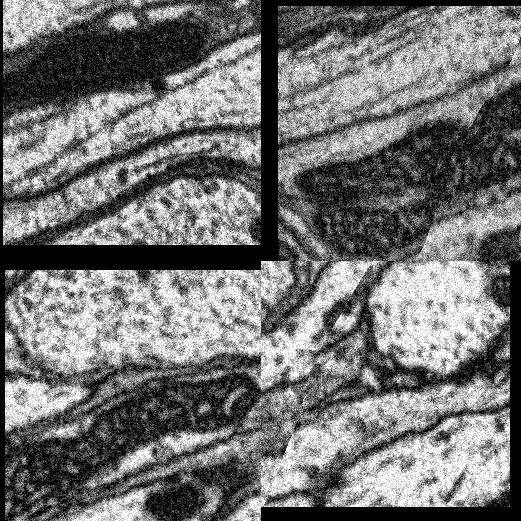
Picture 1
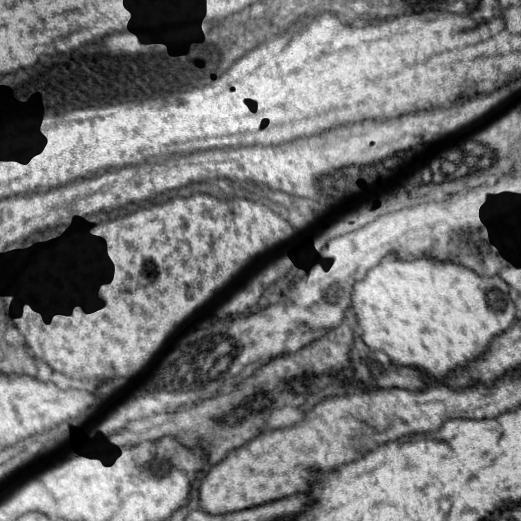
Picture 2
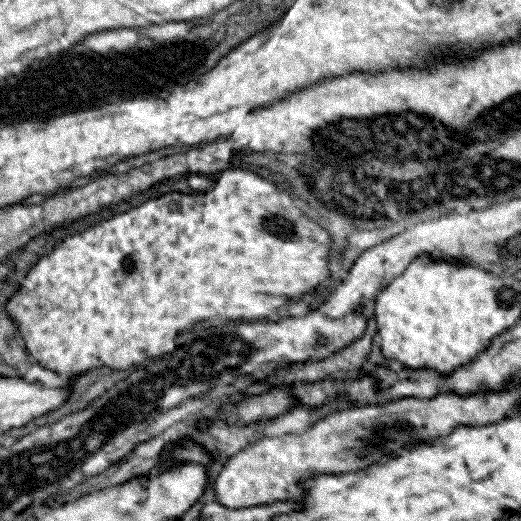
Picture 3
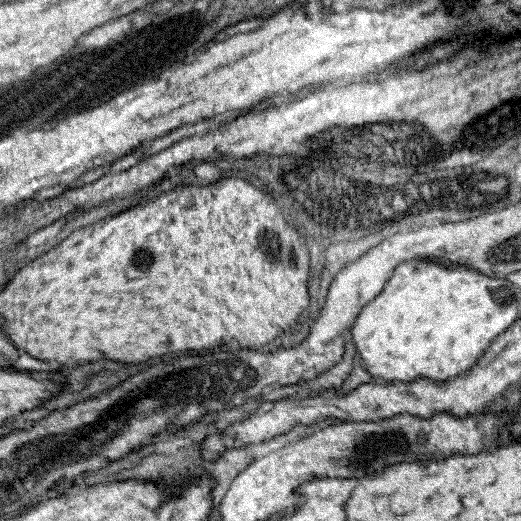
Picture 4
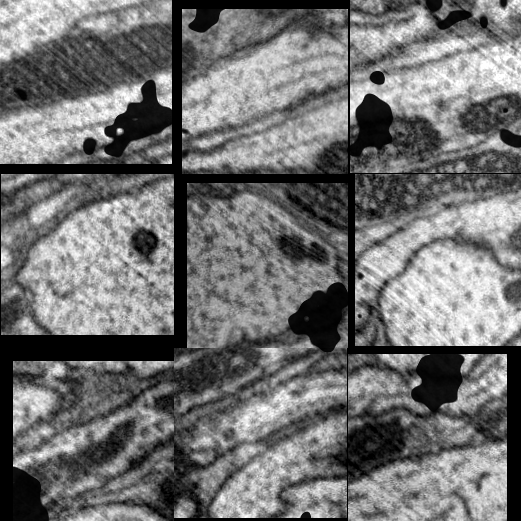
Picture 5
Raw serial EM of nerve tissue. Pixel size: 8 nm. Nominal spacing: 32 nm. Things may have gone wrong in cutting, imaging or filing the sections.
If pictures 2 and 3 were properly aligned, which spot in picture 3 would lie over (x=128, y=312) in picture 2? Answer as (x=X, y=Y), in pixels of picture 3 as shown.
(x=113, y=302)

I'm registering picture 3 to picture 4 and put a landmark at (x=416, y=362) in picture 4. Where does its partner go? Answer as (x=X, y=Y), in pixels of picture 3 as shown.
(x=423, y=348)

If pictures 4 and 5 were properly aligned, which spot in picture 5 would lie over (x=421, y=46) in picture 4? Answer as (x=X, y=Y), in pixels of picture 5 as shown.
(x=413, y=47)

